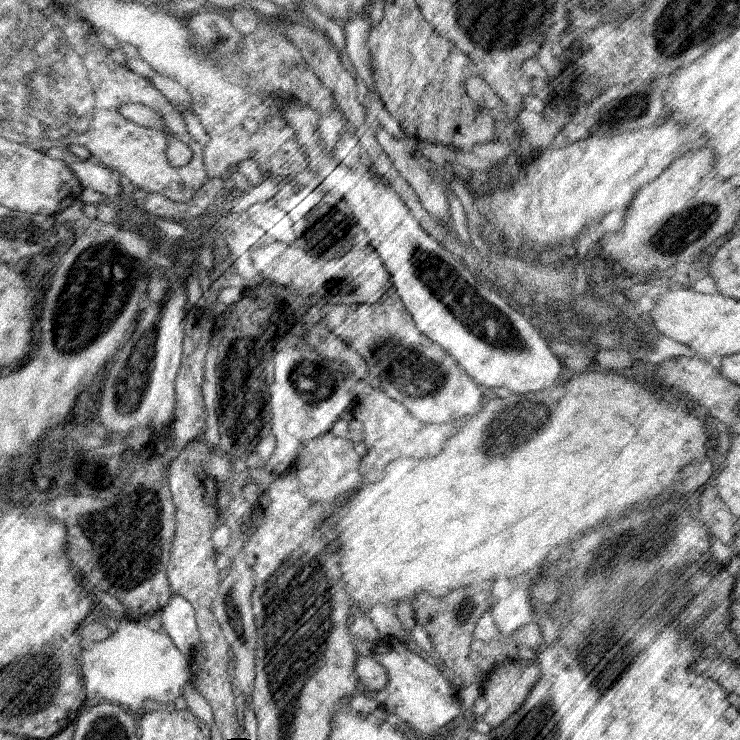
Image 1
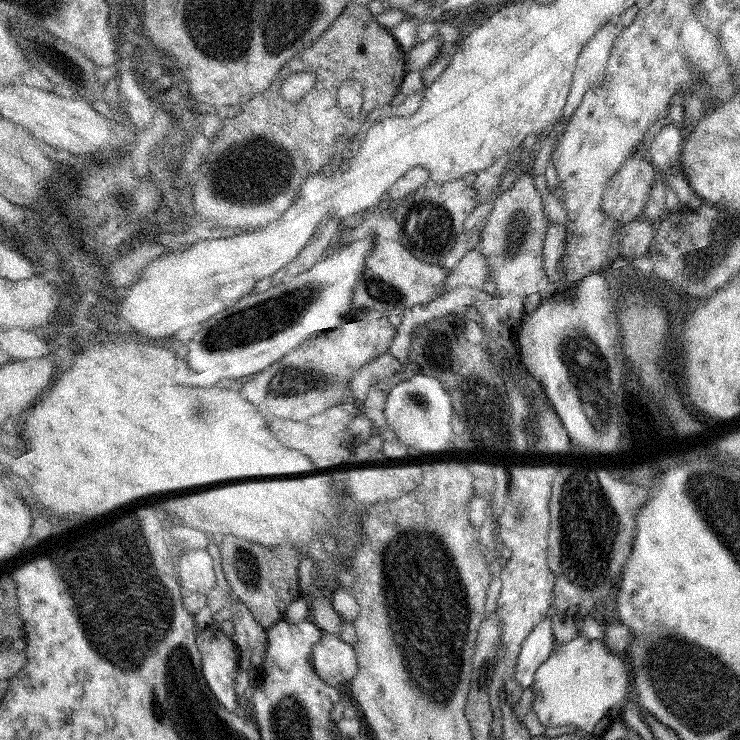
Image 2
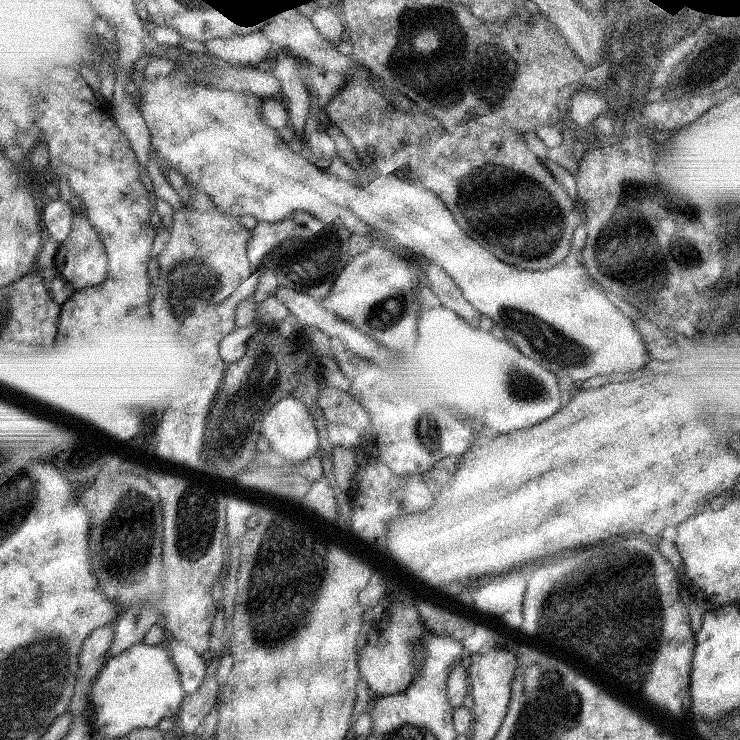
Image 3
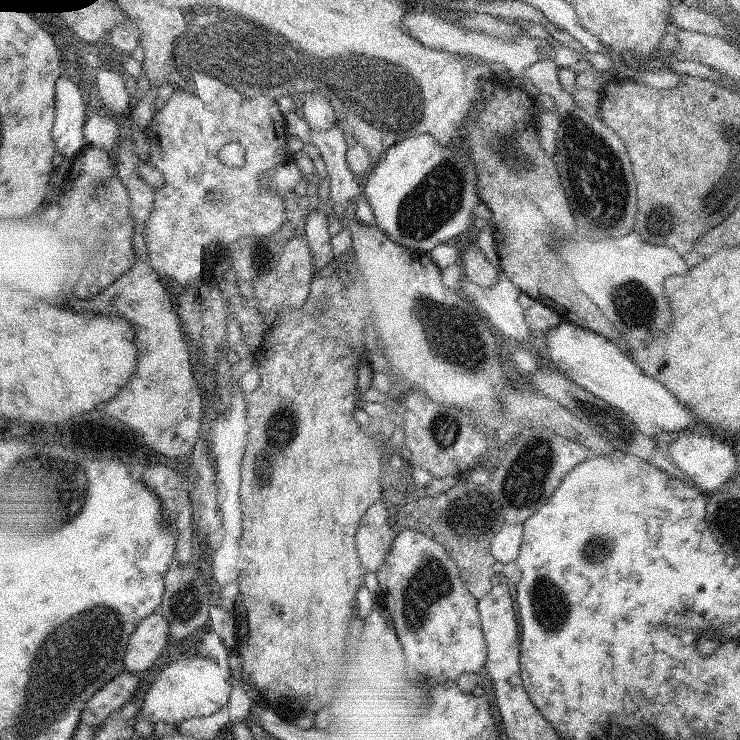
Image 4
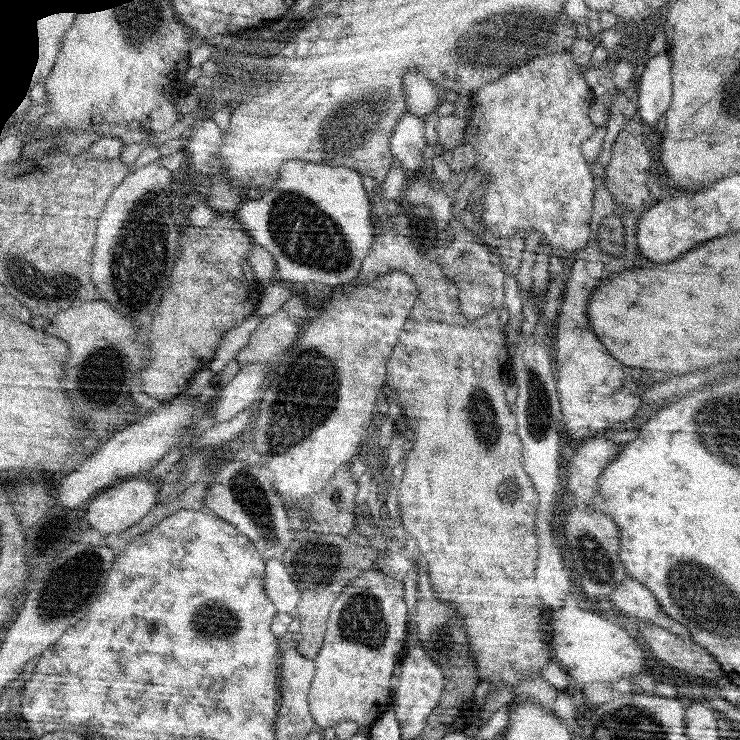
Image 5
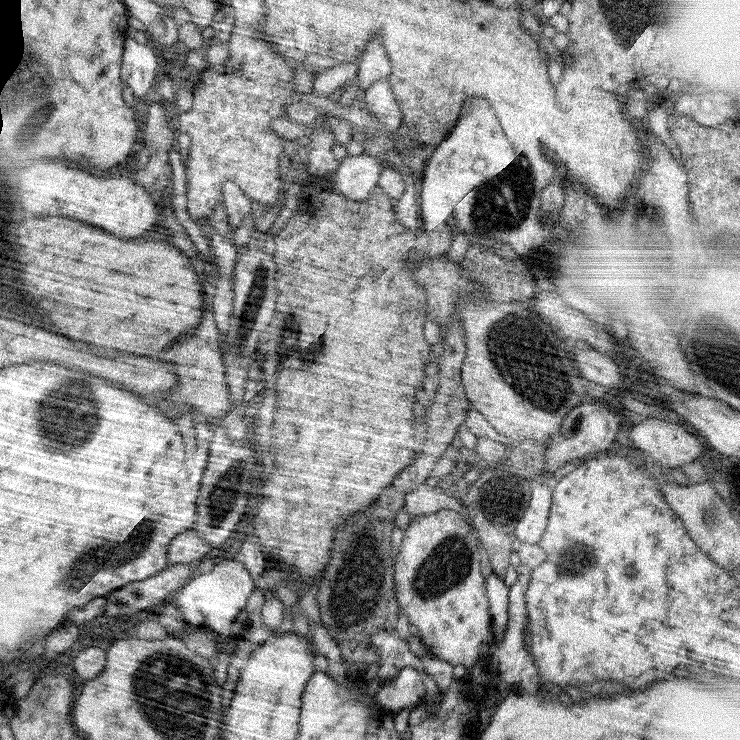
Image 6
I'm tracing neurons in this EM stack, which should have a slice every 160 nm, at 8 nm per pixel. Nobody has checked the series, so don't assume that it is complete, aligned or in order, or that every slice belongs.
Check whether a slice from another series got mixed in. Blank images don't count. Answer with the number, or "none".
none

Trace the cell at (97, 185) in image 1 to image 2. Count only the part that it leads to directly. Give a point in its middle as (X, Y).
(665, 151)

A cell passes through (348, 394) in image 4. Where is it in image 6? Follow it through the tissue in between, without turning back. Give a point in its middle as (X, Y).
(355, 330)

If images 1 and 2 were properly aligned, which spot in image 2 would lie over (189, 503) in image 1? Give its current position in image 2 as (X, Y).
(533, 505)

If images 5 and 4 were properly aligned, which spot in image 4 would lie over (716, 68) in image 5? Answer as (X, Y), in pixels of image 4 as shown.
(14, 93)

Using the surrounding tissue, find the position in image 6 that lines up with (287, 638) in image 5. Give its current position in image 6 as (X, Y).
(515, 575)

